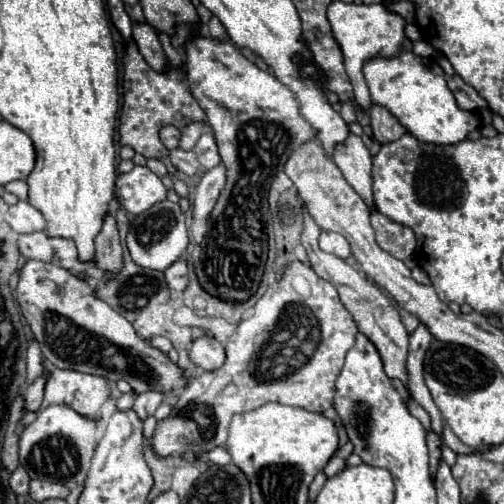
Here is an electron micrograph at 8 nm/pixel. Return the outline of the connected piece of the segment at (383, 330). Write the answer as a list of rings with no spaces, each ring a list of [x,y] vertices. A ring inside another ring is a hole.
[[[302,206],[304,210],[304,230],[302,230],[302,246],[308,252],[310,258],[310,266],[312,270],[324,278],[326,282],[330,282],[340,296],[340,302],[344,304],[344,308],[352,314],[360,334],[364,334],[378,350],[382,364],[384,364],[384,372],[388,378],[392,380],[400,380],[406,388],[408,388],[408,370],[406,370],[406,358],[408,358],[408,332],[398,316],[398,310],[392,306],[392,302],[388,300],[388,296],[374,284],[370,282],[364,274],[360,274],[358,270],[354,270],[350,264],[346,264],[342,258],[322,252],[318,246],[318,236],[320,236],[320,228],[316,226],[314,218],[310,216],[310,212],[306,210],[306,206]]]

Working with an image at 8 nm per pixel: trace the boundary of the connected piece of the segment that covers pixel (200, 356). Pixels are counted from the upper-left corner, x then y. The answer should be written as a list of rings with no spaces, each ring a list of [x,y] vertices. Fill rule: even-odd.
[[[206,336],[206,338],[198,338],[198,340],[192,342],[190,360],[202,370],[216,370],[224,364],[226,352],[224,352],[220,342]]]

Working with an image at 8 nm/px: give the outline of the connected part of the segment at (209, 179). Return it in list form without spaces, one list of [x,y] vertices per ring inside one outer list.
[[[218,164],[216,168],[208,170],[194,194],[194,218],[208,218],[222,188],[226,186],[226,166]]]

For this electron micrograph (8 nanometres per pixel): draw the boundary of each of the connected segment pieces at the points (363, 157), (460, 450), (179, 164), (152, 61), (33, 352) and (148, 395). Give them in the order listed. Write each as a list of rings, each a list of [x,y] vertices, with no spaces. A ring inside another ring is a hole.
[[[352,132],[348,138],[340,144],[336,144],[332,160],[344,174],[346,182],[362,196],[362,200],[374,208],[372,198],[372,156],[368,148],[364,146],[360,136],[354,136]]]
[[[444,426],[444,432],[442,432],[442,442],[444,442],[444,446],[448,446],[448,448],[452,448],[456,454],[468,454],[468,452],[478,452],[478,450],[472,450],[470,446],[466,446],[466,444],[462,444],[456,436],[454,436],[454,432],[448,428],[448,426]]]
[[[176,148],[170,152],[170,160],[178,170],[182,170],[188,176],[194,176],[200,172],[200,162],[194,152],[184,152],[182,148]]]
[[[136,22],[132,24],[132,40],[136,42],[140,54],[144,56],[144,60],[154,68],[154,70],[162,70],[166,64],[166,56],[162,52],[162,46],[158,42],[158,36],[154,32],[154,28],[146,22]]]
[[[36,340],[28,342],[28,382],[42,374],[42,352]]]
[[[144,392],[142,396],[136,396],[132,410],[138,414],[140,420],[146,420],[156,412],[156,408],[162,404],[164,396],[160,392]]]

